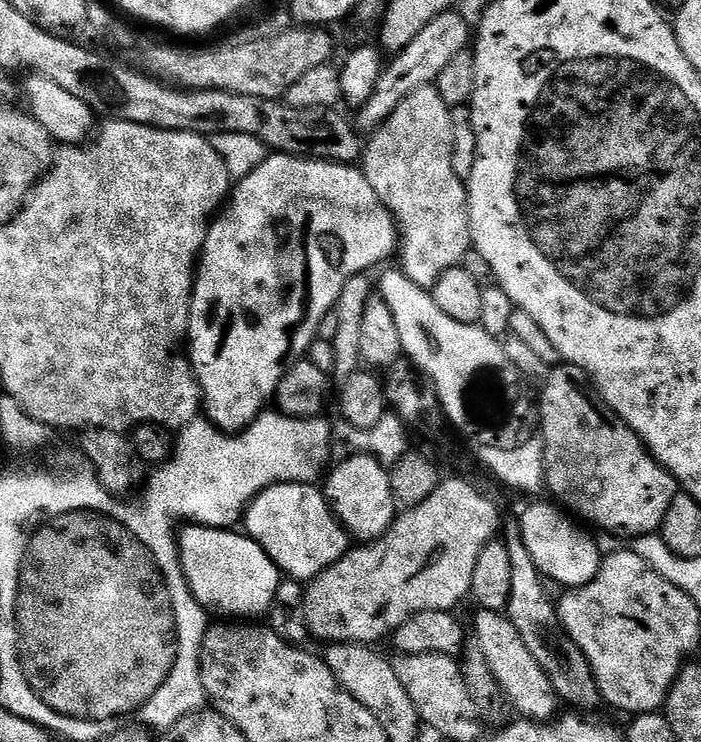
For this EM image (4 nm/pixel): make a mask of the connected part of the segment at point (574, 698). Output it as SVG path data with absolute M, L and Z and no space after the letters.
M519 519L505 523L502 528L502 539L506 550L510 550L510 570L512 571L511 597L508 600L506 614L514 622L518 634L522 634L530 654L542 665L542 670L550 678L554 690L560 695L565 705L573 704L573 709L601 707L600 691L598 682L592 673L590 662L586 654L570 639L560 623L560 613L557 605L548 601L544 593L545 581L541 572L536 568L534 558L531 557L523 541L523 532L520 529Z

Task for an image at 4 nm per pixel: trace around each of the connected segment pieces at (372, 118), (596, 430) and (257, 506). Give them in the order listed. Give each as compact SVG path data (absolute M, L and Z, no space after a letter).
M453 10L438 14L438 18L434 18L434 22L426 26L426 30L420 31L418 38L414 38L414 42L410 42L406 50L395 53L389 59L392 61L383 65L378 82L374 86L374 94L370 94L367 102L354 112L354 123L361 133L377 132L386 122L386 118L390 118L390 114L398 110L398 106L406 97L414 94L414 90L435 85L438 74L442 74L442 70L446 70L446 66L454 62L458 54L469 51L474 32L458 13L459 11Z
M553 367L547 380L543 381L542 388L544 393L538 396L538 424L541 429L544 427L542 439L547 491L552 491L557 496L555 499L569 513L575 514L581 521L589 520L597 524L604 532L613 532L616 536L627 538L659 533L666 518L666 510L670 510L670 502L674 502L678 494L676 479L652 457L637 432L616 415L615 407L602 407L581 368Z
M275 484L260 492L248 505L242 517L247 535L258 546L285 577L301 582L311 582L331 564L349 551L350 537L343 524L332 513L323 491L312 484Z

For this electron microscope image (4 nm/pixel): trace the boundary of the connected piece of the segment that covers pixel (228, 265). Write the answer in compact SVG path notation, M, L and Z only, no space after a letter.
M272 154L267 157L250 175L235 185L230 196L232 217L220 214L208 226L204 249L196 270L196 282L192 286L192 305L190 306L190 322L188 323L188 339L192 371L200 384L202 404L206 409L207 419L216 427L229 434L244 431L261 412L269 407L276 395L276 388L289 368L307 353L312 341L317 339L320 323L326 314L333 311L342 294L342 286L355 276L371 273L371 268L379 269L383 260L388 260L398 252L398 225L392 211L389 210L374 194L374 186L365 178L359 167L347 164L331 164L329 160L310 160L299 156Z

